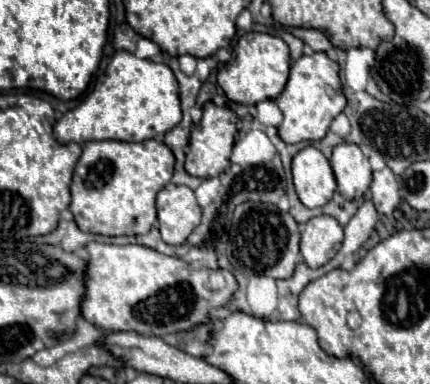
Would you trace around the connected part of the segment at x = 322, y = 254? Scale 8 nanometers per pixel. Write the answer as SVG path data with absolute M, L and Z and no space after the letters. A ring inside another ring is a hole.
M316 216L306 222L300 238L300 254L310 268L320 268L340 250L342 244L342 226L332 216Z

